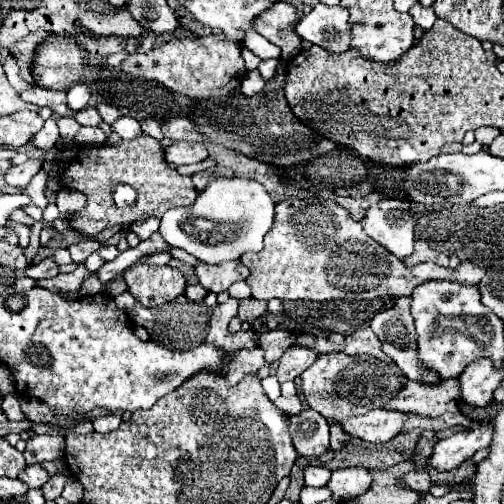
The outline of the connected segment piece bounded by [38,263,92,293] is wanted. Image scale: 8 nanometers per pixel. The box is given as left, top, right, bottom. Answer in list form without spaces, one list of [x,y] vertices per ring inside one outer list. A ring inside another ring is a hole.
[[[80,263],[72,273],[60,273],[52,279],[42,279],[38,281],[40,287],[46,287],[54,293],[60,293],[60,291],[78,291],[84,283],[84,279],[88,279],[92,273],[86,269],[84,263]]]

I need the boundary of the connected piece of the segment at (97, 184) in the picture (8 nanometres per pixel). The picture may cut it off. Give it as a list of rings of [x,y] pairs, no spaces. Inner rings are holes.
[[[142,135],[132,141],[122,141],[118,145],[100,145],[100,147],[84,147],[74,145],[70,149],[60,151],[60,177],[62,183],[70,189],[82,191],[88,197],[88,205],[70,219],[72,229],[84,235],[98,235],[100,229],[108,225],[130,225],[136,223],[144,215],[162,217],[164,211],[178,205],[192,205],[196,199],[196,187],[192,185],[190,177],[182,177],[178,171],[170,169],[164,161],[164,151],[160,141],[152,139],[150,135]],[[66,155],[74,155],[66,161]],[[116,183],[128,183],[136,189],[138,199],[132,207],[118,207],[112,205],[112,187]]]

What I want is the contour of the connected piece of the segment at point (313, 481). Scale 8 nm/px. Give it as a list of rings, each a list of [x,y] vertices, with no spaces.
[[[304,467],[304,481],[306,485],[312,485],[312,487],[324,487],[330,479],[330,471],[326,467]]]

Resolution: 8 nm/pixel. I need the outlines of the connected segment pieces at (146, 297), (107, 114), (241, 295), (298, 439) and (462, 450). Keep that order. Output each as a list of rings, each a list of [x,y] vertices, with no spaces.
[[[140,263],[132,269],[132,275],[130,269],[126,271],[126,283],[136,301],[140,301],[144,307],[156,307],[180,297],[184,293],[186,279],[178,269],[170,265],[158,267]]]
[[[98,103],[98,105],[96,105],[96,109],[100,111],[102,121],[104,121],[104,123],[108,123],[108,125],[116,123],[116,121],[122,117],[122,111],[120,111],[118,107],[114,107],[114,105],[108,105],[108,103]]]
[[[236,281],[228,287],[228,293],[230,297],[236,297],[236,299],[246,299],[250,297],[250,289],[248,289],[248,283],[246,281]]]
[[[314,409],[290,417],[290,435],[300,455],[318,457],[328,451],[328,421]]]
[[[486,423],[472,431],[460,431],[446,439],[440,439],[434,447],[428,465],[440,471],[456,469],[456,465],[470,459],[478,449],[488,447],[492,443],[492,435],[494,435],[494,423]]]

